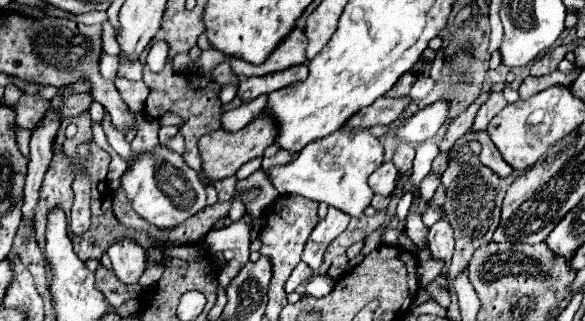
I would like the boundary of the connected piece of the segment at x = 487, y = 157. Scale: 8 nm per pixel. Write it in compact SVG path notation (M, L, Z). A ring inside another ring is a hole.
M469 130L459 142L471 142L471 140L479 140L479 142L483 144L483 150L481 150L481 162L483 162L487 168L491 168L499 178L511 176L513 168L503 160L503 156L499 156L499 150L495 148L495 144L493 144L491 138L487 136L487 132L475 134L475 132Z

